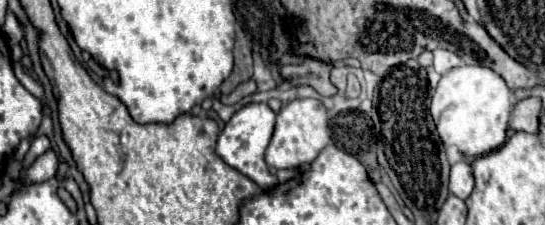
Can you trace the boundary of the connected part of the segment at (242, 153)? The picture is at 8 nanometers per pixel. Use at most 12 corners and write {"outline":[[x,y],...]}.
{"outline":[[267,104],[231,116],[217,154],[261,190],[277,186],[263,158],[275,126]]}

